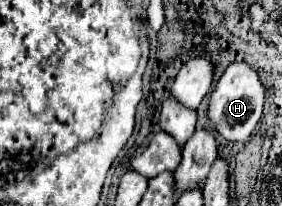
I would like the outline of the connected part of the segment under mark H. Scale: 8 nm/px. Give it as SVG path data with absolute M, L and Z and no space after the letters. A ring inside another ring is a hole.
M231 63L225 73L221 75L219 83L215 85L211 93L211 103L209 103L209 123L213 129L223 135L227 141L237 141L245 143L251 133L255 131L261 113L263 113L263 103L265 103L265 87L259 81L259 75L255 69L249 67L249 63Z

